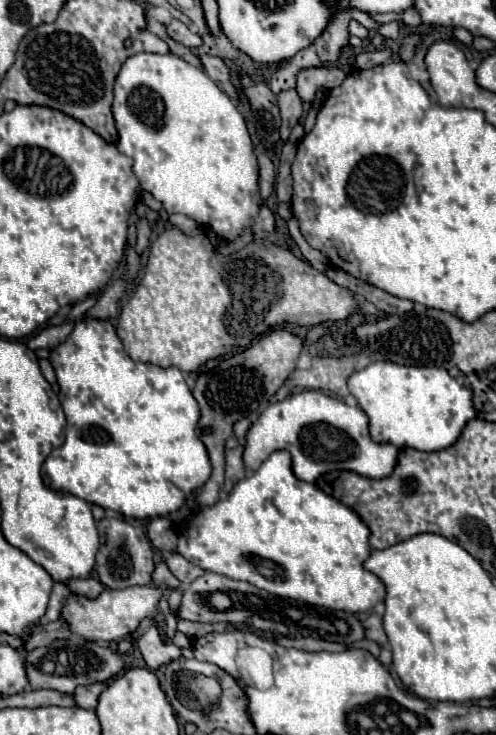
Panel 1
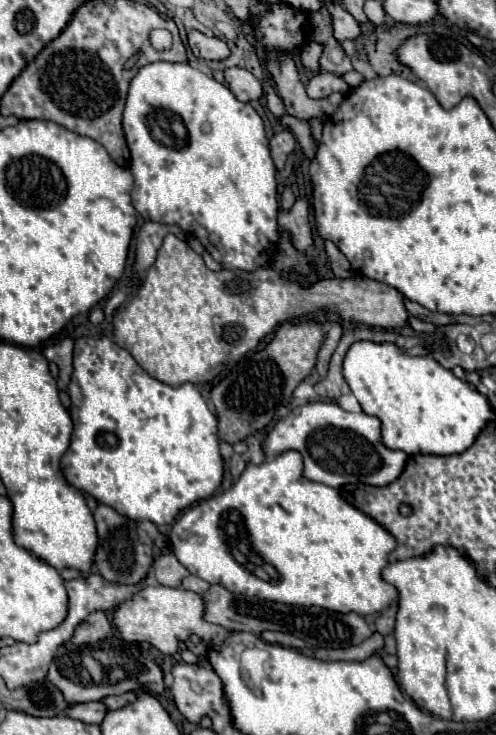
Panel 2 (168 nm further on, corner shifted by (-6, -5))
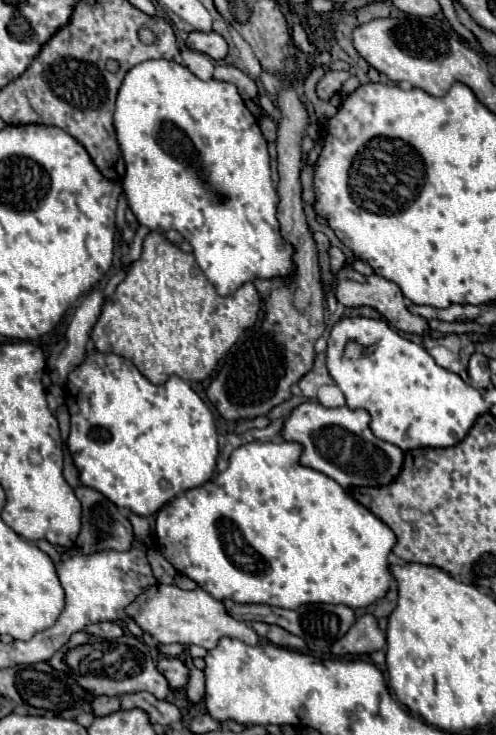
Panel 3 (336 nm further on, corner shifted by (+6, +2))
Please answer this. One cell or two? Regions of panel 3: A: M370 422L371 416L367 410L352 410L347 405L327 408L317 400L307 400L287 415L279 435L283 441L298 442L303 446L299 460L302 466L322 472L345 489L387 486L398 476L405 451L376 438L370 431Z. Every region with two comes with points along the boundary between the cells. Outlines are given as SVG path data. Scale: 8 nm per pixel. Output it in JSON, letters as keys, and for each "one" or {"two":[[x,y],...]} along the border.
{"A":"one"}

